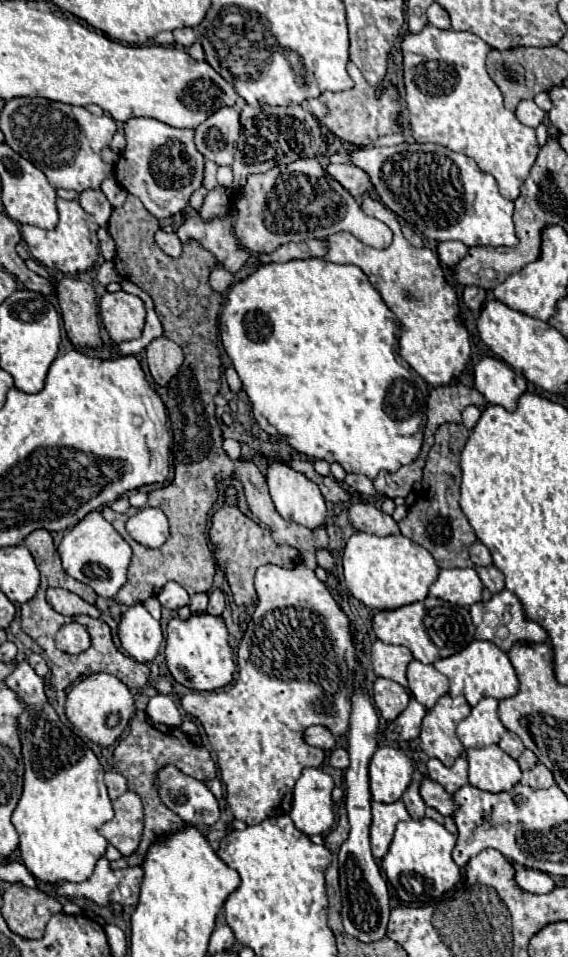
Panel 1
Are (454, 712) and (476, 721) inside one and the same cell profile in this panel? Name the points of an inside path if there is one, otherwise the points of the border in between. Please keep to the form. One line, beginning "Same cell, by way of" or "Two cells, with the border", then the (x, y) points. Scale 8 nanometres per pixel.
Two cells, with the border (466, 749), (461, 744), (459, 738), (457, 738), (456, 729), (459, 722), (469, 716), (472, 707)

